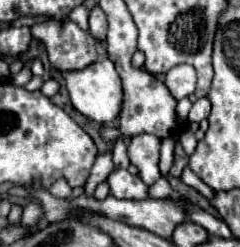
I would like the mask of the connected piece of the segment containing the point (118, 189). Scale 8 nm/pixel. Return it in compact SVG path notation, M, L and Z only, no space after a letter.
M115 168L107 176L107 184L109 184L111 196L115 198L131 198L131 200L149 198L149 186L139 176L129 174L129 170Z

